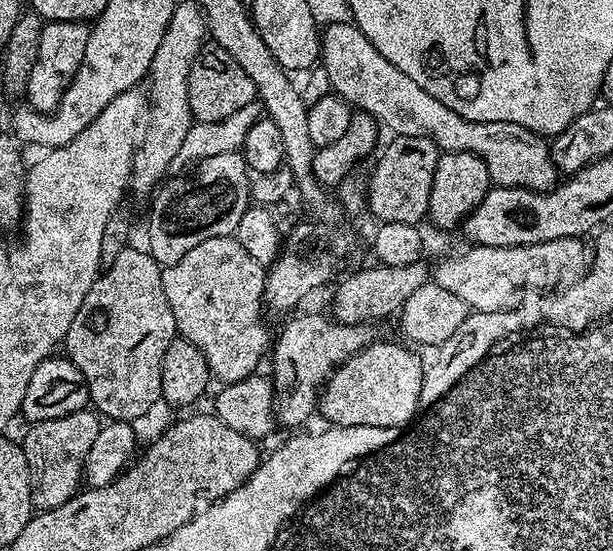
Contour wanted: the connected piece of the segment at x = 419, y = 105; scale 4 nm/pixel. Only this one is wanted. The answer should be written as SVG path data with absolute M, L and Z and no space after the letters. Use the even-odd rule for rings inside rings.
M329 23L321 33L321 60L325 65L325 77L329 80L328 88L337 96L348 101L354 110L371 115L377 120L378 126L390 129L390 134L396 136L425 136L432 139L441 153L474 153L487 163L489 180L494 186L519 187L545 191L553 188L559 181L559 170L553 161L550 146L538 134L532 133L527 127L519 127L519 123L503 123L502 121L472 121L463 119L451 107L443 107L435 95L427 95L411 75L403 75L395 63L383 59L379 51L352 23Z

